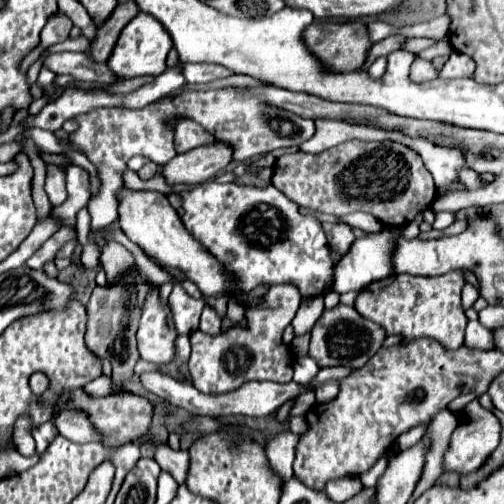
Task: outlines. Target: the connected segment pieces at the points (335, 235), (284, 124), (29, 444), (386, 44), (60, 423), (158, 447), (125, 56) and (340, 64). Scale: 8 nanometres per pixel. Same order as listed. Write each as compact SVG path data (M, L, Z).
M322 223L324 233L328 237L328 245L334 251L346 251L352 243L354 243L354 235L352 229L348 225L334 225L334 223Z
M222 87L210 91L182 91L176 97L164 97L142 109L126 107L98 107L84 115L74 117L78 129L68 135L68 139L80 147L80 151L98 169L98 193L90 197L86 209L92 217L92 229L102 229L118 217L120 191L124 189L124 171L128 169L128 159L134 155L144 155L156 165L166 165L176 151L172 149L174 121L192 119L210 131L216 141L232 147L234 161L248 161L258 155L266 155L278 147L302 145L316 133L316 123L312 119L302 119L296 113L268 105L262 97L250 95L248 87Z
M22 419L18 423L14 441L16 441L16 447L22 455L36 455L36 445L34 445L34 439L30 437L30 429L28 429L28 419Z
M400 35L390 36L383 39L379 43L372 45L368 52L368 57L362 66L362 70L368 70L370 65L381 56L387 57L390 53L401 50L402 45L404 45L405 37Z
M74 407L60 411L56 427L60 435L72 443L104 443L104 435L92 425L86 411Z
M152 443L152 447L154 447L154 459L158 461L158 465L170 471L178 483L184 483L186 471L188 471L188 451L182 451L182 449L172 451L164 443Z
M138 13L120 33L112 55L108 57L108 67L116 79L132 79L138 75L160 75L166 69L166 55L172 47L172 39L164 27L152 19L148 13Z
M314 21L314 23L310 23L310 27L304 29L304 43L312 51L312 55L324 67L328 67L328 71L332 71L332 73L346 73L346 71L358 69L364 63L364 59L366 59L366 51L370 49L368 29L360 21L348 21L348 23Z

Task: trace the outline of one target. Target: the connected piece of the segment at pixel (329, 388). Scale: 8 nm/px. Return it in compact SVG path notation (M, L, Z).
M333 381L328 384L320 385L315 389L316 401L318 404L326 403L334 399L340 390L340 382Z

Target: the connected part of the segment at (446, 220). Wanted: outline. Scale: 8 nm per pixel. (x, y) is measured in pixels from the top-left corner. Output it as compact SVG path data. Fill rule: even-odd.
M434 211L436 213L436 221L434 221L434 229L438 229L438 231L442 231L442 229L446 229L446 227L450 227L452 223L454 223L454 213L446 213L446 211L442 211L442 213L438 213L438 211Z

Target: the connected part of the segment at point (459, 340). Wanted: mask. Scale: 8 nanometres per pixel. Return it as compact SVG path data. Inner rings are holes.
M461 269L437 277L391 275L360 291L354 309L364 319L384 327L386 335L400 335L402 343L428 337L436 339L444 349L456 349L464 343L464 327L468 321L460 305L460 291L464 285L462 275Z

